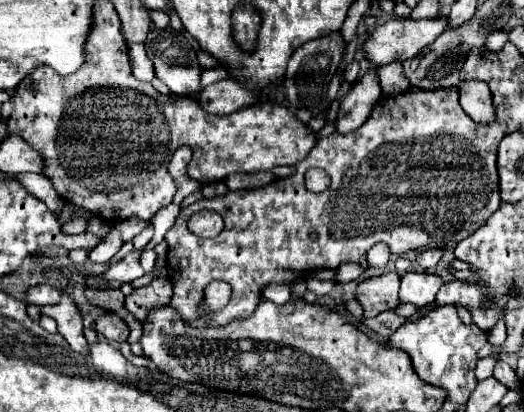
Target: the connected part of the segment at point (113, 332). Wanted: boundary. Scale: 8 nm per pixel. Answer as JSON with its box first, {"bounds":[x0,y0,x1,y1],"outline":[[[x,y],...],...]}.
{"bounds":[92,313,130,343],"outline":[[[108,313],[108,315],[96,317],[96,321],[92,323],[92,329],[96,333],[104,335],[110,343],[122,343],[122,341],[128,339],[128,333],[130,333],[126,323],[116,313]]]}

